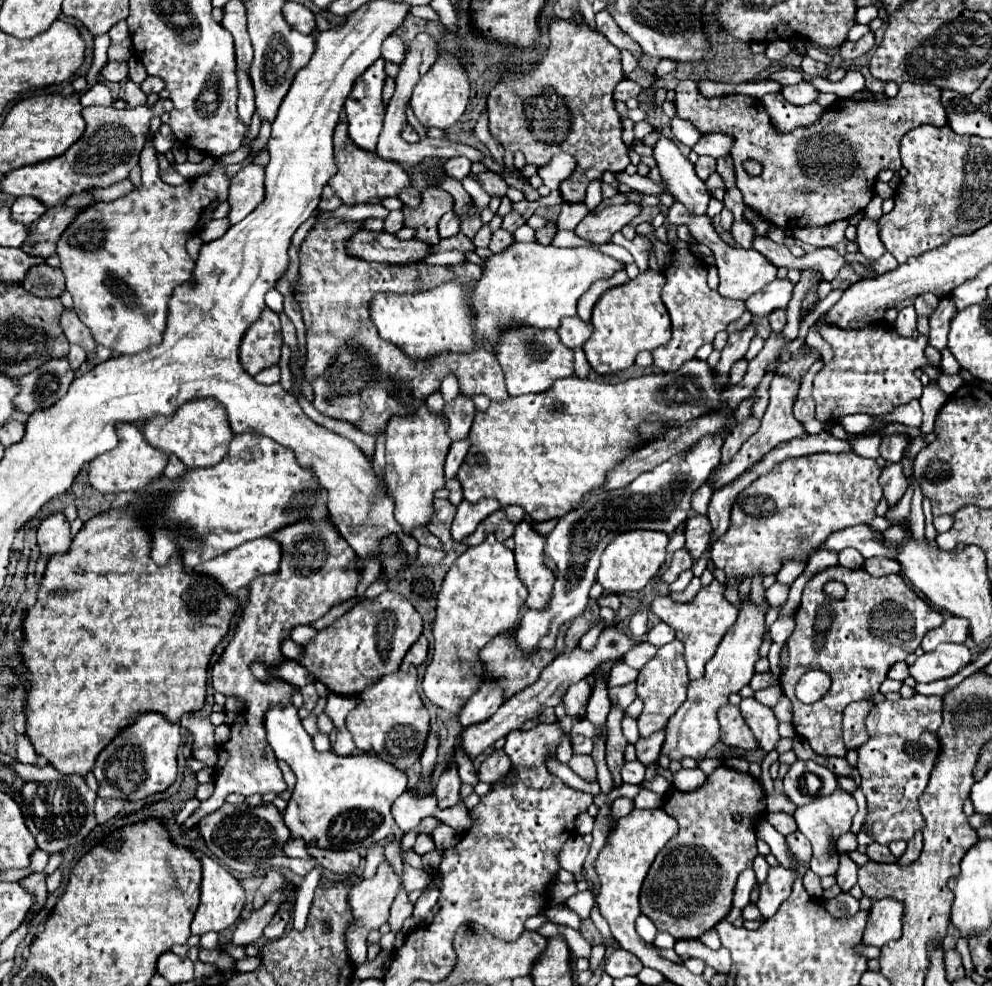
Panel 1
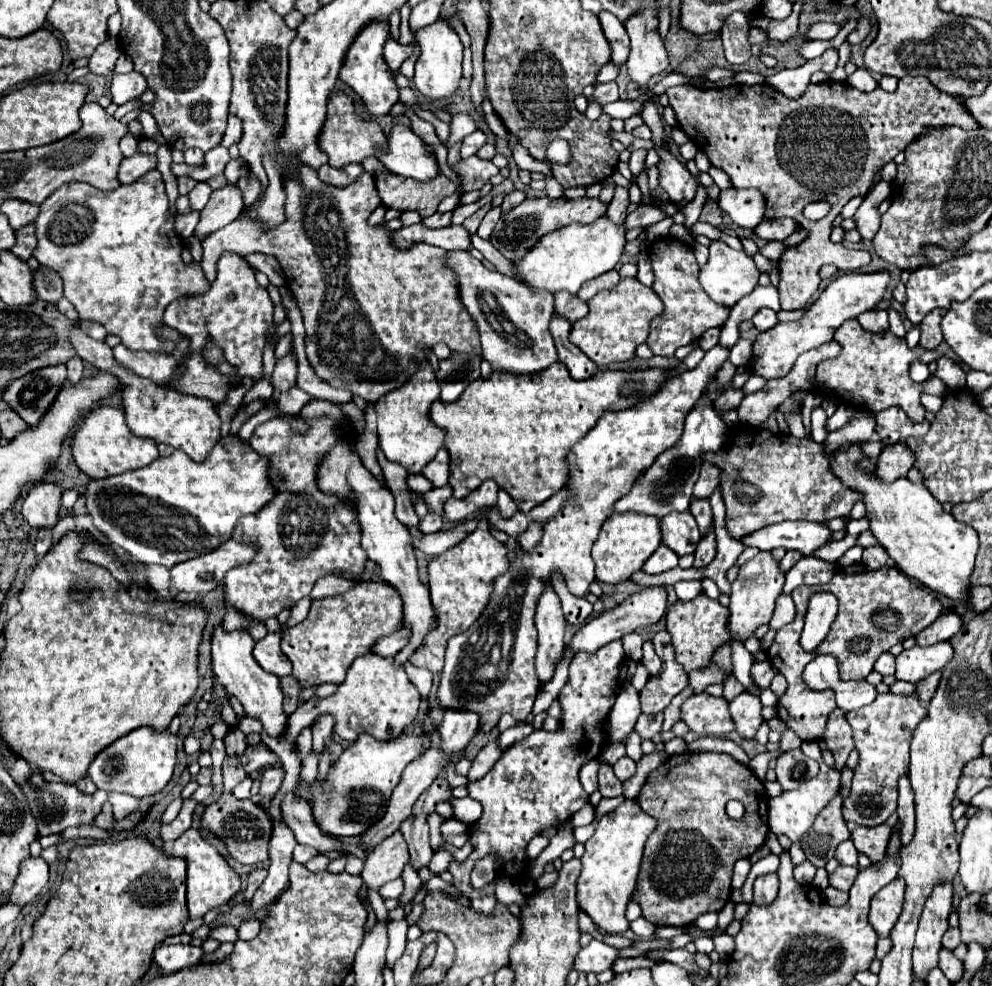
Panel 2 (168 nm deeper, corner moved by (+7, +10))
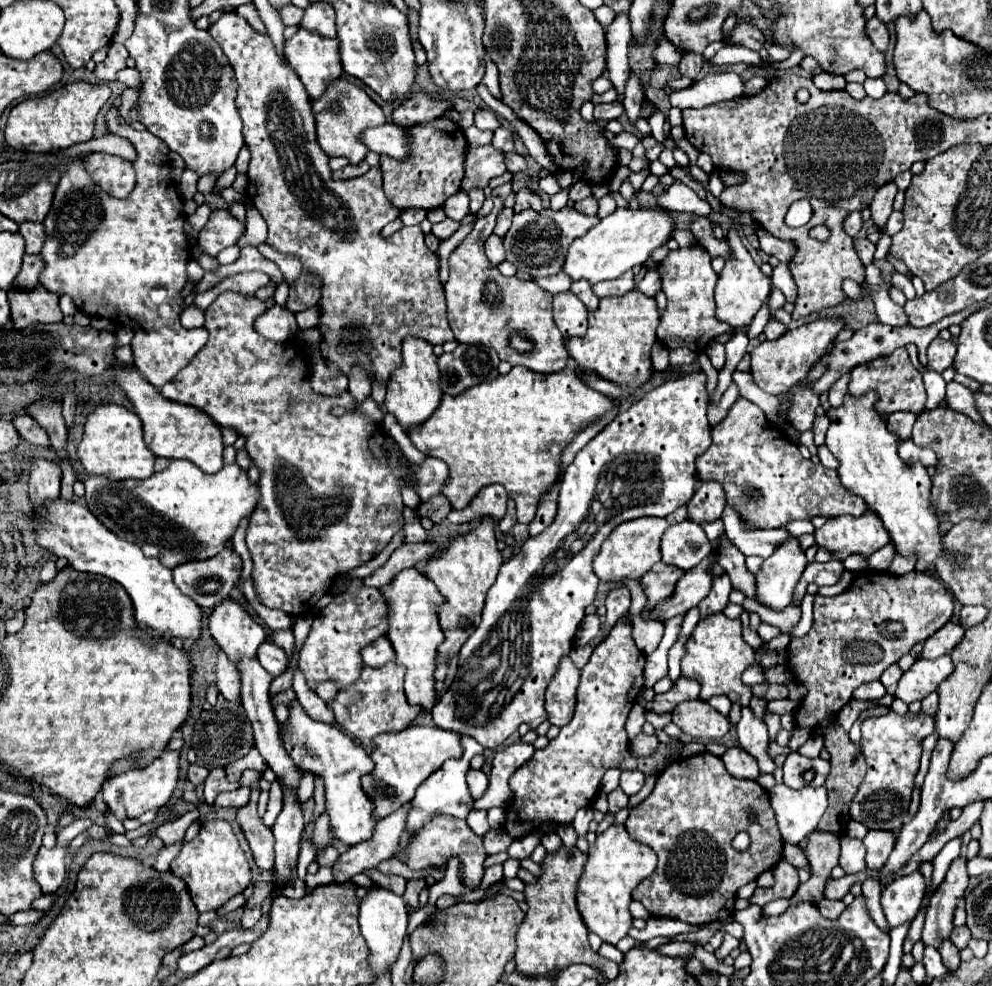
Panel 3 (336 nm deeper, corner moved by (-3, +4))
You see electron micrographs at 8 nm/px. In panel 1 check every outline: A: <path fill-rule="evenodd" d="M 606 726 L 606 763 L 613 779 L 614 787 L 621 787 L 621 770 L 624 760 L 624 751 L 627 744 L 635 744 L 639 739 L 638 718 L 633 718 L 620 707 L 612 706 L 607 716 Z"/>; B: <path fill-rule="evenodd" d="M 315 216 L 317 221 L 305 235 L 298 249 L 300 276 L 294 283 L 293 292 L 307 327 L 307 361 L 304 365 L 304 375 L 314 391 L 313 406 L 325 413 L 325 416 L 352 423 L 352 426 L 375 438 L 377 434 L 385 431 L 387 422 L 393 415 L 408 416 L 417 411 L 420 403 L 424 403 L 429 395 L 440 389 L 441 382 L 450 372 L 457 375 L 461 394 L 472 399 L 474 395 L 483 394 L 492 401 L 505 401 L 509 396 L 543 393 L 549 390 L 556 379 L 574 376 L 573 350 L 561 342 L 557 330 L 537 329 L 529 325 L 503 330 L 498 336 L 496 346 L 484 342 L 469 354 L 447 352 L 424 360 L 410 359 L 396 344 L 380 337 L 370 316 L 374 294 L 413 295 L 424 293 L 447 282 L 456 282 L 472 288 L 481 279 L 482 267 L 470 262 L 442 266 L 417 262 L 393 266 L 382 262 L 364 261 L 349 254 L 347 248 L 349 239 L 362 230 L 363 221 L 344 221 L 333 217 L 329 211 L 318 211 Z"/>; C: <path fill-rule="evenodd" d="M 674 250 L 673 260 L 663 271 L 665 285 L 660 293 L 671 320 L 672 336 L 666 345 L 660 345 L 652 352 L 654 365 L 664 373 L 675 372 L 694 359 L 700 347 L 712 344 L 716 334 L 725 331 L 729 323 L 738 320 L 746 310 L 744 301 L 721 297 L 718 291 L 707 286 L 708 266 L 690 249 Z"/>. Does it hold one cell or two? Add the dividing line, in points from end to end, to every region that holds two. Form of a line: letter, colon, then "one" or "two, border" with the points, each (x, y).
A: two, border (625, 713), (621, 719), (621, 731), (628, 743)
B: two, border (494, 346), (496, 361), (504, 378), (504, 386), (510, 395)
C: one

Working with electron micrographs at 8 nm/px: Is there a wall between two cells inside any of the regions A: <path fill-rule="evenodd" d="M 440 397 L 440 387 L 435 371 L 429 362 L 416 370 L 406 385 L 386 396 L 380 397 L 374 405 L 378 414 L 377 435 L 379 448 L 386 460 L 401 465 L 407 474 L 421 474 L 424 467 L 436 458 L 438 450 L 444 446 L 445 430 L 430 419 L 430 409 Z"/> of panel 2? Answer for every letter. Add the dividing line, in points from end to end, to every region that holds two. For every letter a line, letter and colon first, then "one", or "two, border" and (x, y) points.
A: one

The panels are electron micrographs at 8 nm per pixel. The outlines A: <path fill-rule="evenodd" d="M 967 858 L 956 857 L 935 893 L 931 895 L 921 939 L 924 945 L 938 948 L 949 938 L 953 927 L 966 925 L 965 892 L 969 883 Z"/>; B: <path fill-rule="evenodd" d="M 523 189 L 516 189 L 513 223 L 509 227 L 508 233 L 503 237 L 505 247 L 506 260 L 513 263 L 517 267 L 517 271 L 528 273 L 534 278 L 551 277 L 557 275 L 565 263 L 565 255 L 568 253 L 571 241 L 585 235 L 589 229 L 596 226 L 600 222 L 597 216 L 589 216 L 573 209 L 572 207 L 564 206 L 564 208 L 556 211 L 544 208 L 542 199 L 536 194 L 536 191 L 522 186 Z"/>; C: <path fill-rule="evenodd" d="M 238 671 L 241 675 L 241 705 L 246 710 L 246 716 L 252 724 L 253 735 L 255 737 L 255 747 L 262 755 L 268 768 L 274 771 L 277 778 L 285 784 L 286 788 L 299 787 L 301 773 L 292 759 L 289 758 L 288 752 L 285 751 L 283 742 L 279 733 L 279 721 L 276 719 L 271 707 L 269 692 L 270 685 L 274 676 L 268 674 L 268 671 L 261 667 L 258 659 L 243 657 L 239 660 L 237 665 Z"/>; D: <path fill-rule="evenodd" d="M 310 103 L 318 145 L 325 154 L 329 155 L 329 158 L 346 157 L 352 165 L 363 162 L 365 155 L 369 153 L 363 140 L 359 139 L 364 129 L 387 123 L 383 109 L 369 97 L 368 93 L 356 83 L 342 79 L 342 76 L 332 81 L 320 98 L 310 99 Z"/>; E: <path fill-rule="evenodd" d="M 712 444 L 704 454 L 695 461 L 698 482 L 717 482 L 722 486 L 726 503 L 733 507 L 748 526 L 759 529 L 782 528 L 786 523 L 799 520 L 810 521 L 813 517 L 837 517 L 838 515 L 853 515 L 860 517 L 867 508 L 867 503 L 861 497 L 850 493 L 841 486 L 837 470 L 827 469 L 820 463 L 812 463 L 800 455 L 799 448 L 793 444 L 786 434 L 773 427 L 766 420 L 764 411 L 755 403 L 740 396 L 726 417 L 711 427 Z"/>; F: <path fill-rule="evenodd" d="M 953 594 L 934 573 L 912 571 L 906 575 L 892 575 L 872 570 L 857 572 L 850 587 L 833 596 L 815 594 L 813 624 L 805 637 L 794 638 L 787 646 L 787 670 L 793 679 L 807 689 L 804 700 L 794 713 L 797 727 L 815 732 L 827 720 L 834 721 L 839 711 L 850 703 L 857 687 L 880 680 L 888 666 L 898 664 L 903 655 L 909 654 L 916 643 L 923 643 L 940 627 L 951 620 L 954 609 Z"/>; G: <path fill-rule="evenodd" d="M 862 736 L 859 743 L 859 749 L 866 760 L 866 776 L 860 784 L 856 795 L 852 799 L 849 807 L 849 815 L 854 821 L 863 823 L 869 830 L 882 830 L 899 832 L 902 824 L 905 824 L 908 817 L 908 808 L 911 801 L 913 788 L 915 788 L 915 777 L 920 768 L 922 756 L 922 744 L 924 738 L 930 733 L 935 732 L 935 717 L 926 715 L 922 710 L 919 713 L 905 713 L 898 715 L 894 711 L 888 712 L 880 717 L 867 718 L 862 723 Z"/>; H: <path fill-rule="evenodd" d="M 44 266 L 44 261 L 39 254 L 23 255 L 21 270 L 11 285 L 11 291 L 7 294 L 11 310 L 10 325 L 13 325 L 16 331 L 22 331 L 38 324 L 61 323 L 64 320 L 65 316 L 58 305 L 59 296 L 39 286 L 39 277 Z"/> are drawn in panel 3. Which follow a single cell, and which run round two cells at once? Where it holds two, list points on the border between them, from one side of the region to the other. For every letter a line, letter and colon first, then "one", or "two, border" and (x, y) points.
A: two, border (964, 898), (962, 897), (956, 903), (953, 911), (951, 921), (955, 926)
B: two, border (545, 208), (540, 210), (527, 209), (515, 214)
C: one
D: one
E: one
F: one
G: one
H: two, border (38, 286), (29, 291), (11, 290)

